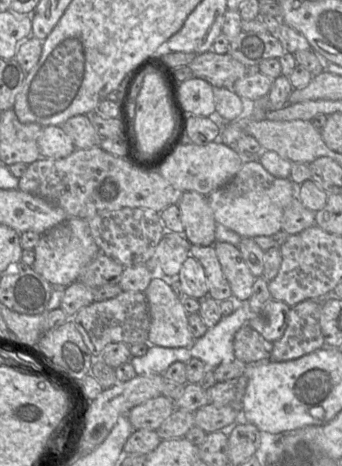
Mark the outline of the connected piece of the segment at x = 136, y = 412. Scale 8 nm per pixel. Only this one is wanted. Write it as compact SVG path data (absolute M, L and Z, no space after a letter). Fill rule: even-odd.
M159 395L132 408L128 413L128 418L134 430L156 431L174 410L175 402Z

